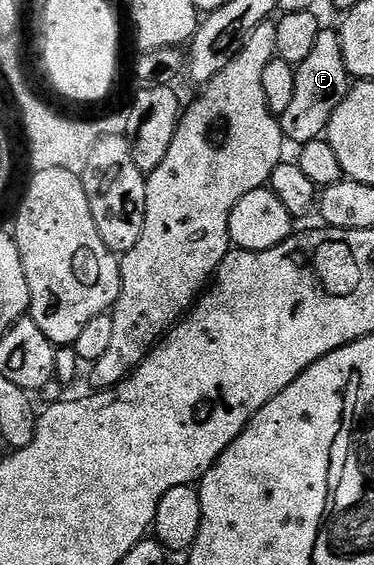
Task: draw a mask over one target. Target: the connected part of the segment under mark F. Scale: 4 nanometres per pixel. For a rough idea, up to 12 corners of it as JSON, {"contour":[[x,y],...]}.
{"contour":[[321,28],[295,66],[279,119],[302,146],[325,136],[350,74],[339,32]]}

